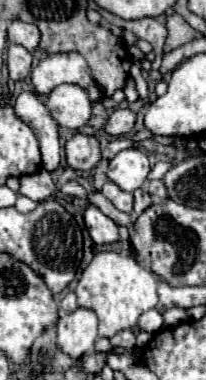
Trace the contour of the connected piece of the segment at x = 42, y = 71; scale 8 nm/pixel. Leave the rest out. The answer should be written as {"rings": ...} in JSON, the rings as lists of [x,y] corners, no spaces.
{"rings":[[[77,51],[53,53],[45,57],[33,69],[31,79],[39,95],[49,95],[61,83],[75,83],[81,87],[89,87],[93,83],[89,65]]]}

